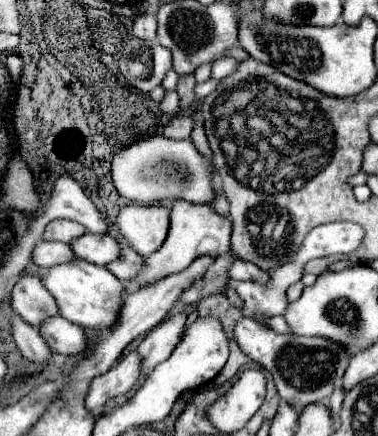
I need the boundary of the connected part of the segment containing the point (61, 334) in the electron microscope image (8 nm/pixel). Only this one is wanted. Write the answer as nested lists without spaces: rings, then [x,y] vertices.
[[[61,316],[49,318],[39,328],[43,340],[53,348],[53,352],[63,356],[77,356],[85,352],[87,348],[87,336],[85,330]]]

